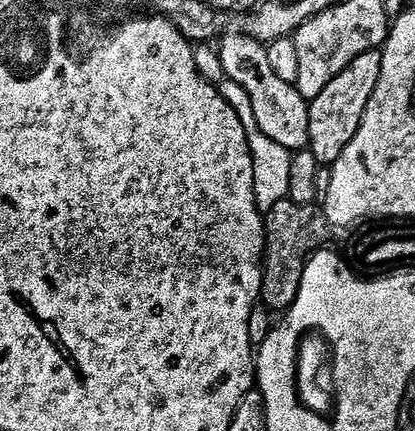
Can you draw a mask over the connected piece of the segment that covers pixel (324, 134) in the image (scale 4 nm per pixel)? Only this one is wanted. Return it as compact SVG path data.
M381 49L360 52L316 96L308 102L308 148L312 156L316 156L319 164L329 164L344 152L344 144L356 136L356 128L360 128L360 120L364 116L364 108L368 108L368 100L372 96L372 88L376 88L376 80L380 80Z

